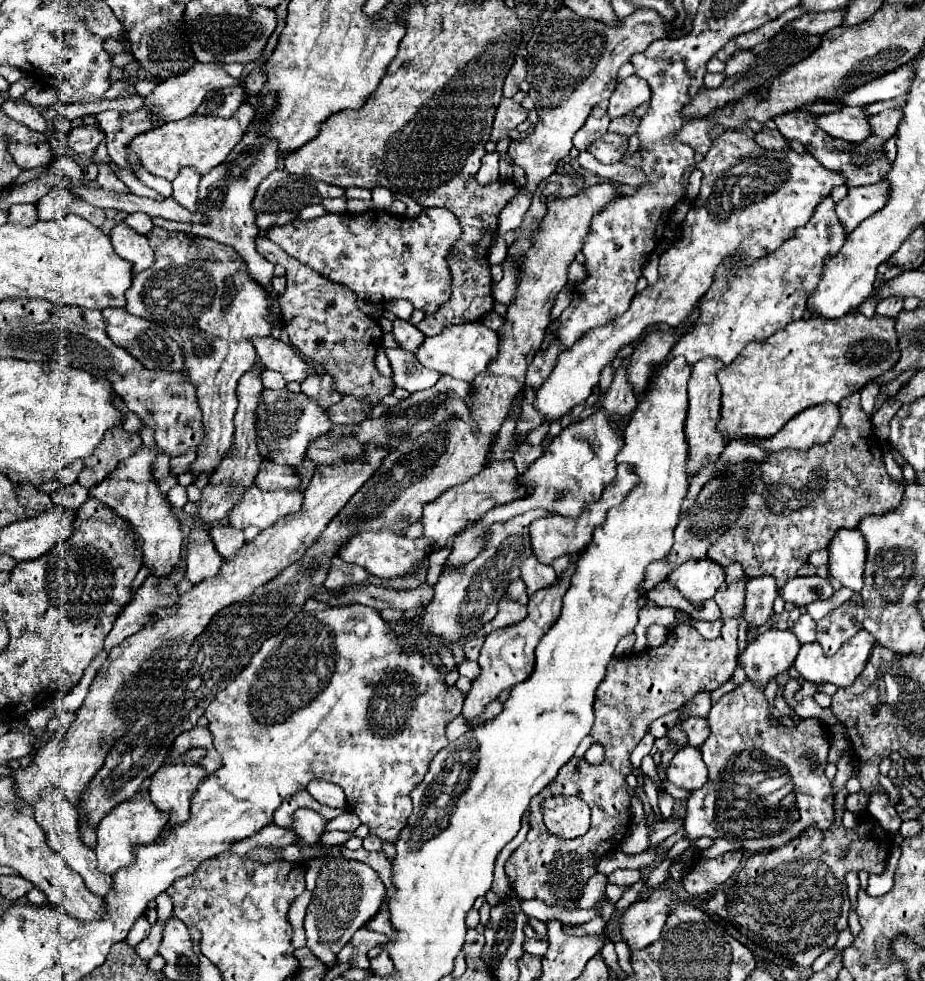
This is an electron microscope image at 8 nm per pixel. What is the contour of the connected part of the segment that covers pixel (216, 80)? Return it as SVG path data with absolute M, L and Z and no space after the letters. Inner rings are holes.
M198 62L192 70L188 70L186 74L180 74L180 76L174 76L170 80L164 80L160 82L152 94L148 94L144 98L144 108L152 114L154 122L156 124L166 124L166 122L174 122L174 120L182 120L190 114L196 112L196 108L200 106L200 102L204 100L204 96L214 90L214 88L226 88L226 86L234 86L238 84L240 80L228 76L222 68L222 64L202 64Z

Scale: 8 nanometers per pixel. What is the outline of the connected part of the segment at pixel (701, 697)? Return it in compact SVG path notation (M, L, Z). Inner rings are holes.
M708 692L696 694L696 696L694 696L684 708L680 708L680 710L682 710L682 714L684 714L682 722L684 722L686 718L690 718L690 716L702 716L702 718L706 718L708 712L710 712L710 694L708 694Z

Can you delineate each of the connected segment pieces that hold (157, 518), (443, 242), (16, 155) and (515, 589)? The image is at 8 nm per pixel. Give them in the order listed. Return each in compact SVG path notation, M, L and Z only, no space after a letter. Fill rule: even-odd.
M140 446L134 456L122 460L112 474L108 474L100 484L92 486L88 490L88 496L112 508L132 526L134 536L142 548L142 564L150 568L152 576L166 578L180 560L182 530L180 530L180 520L174 516L170 502L160 494L158 484L154 482L152 476L154 458L156 450L146 450L144 446Z
M424 208L416 218L394 216L382 210L362 214L324 214L314 220L292 220L266 230L266 238L286 254L308 264L320 276L350 288L356 298L382 304L404 298L424 314L436 312L450 298L450 270L446 256L462 236L456 216L444 208Z
M6 140L12 158L16 160L16 164L22 170L30 170L30 168L40 168L52 162L52 152L50 152L50 144L42 142L42 144L22 144L22 142L14 142L14 140Z
M522 578L512 580L512 582L510 582L510 588L508 588L506 592L508 592L508 596L512 596L512 598L514 598L516 602L520 602L520 604L526 604L526 602L528 602L528 594L526 594L526 586L524 586Z

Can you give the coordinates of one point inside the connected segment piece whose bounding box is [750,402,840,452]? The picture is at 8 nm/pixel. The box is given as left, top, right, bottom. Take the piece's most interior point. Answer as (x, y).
(815, 425)

